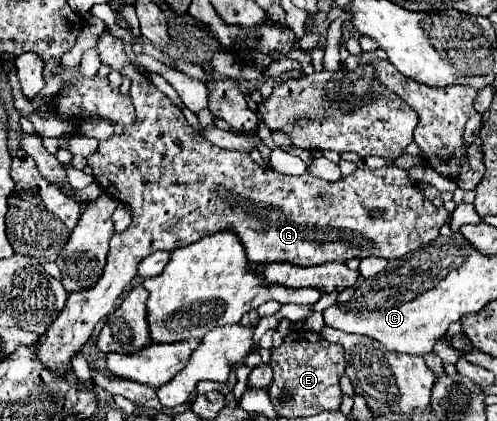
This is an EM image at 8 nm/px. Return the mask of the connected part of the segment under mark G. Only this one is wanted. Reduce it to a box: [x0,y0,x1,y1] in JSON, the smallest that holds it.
[40,31,450,373]

